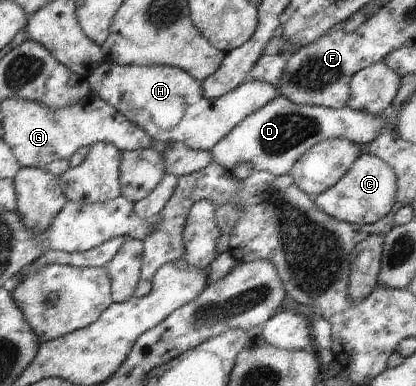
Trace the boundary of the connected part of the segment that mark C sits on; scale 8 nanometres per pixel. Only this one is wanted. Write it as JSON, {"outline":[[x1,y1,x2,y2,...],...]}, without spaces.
{"outline":[[364,152,338,183,318,197,312,197,318,211,324,211,334,219,355,225,373,224,389,213,394,205,397,191,397,177,388,163,376,155]]}

